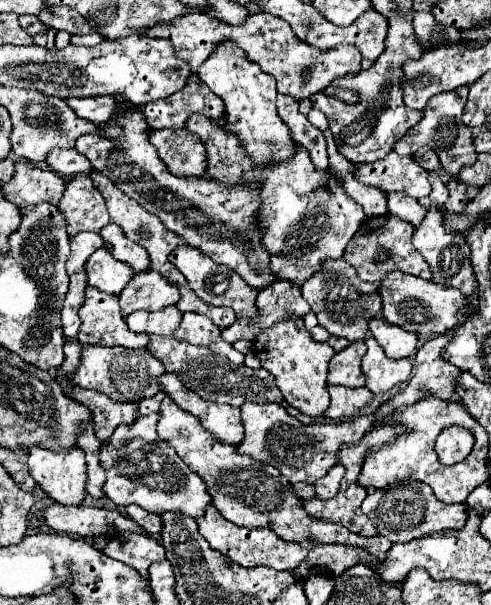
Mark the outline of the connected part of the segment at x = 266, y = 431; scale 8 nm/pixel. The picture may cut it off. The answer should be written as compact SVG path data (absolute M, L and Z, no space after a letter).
M246 402L242 404L242 420L244 420L244 430L246 438L238 448L240 454L248 454L260 462L276 466L290 484L296 482L306 482L314 484L316 480L324 478L324 474L338 462L336 460L336 450L340 446L354 446L360 442L360 438L372 428L372 416L362 414L346 422L314 422L310 426L304 426L296 418L292 418L286 408L282 408L276 402L266 402L266 404L256 404L256 402Z

